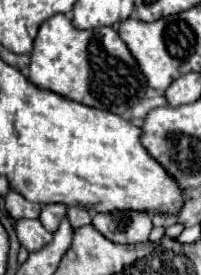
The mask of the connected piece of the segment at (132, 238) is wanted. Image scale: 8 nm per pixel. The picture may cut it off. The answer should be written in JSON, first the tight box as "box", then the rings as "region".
{"box":[92,210,152,244],"region":[[[124,210],[124,212],[108,212],[96,214],[92,224],[100,234],[116,244],[138,244],[148,242],[152,230],[152,216],[148,212]]]}

